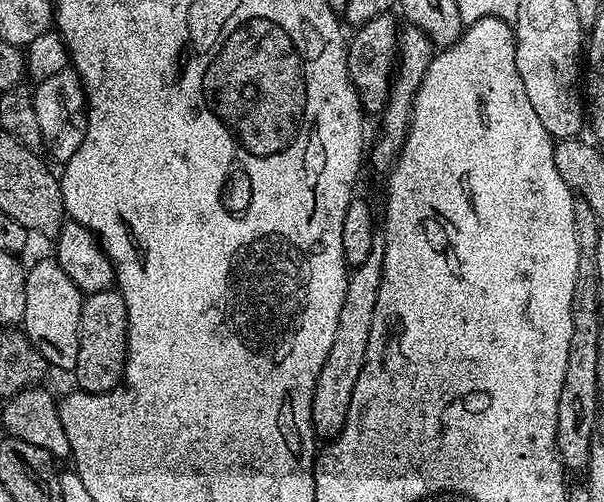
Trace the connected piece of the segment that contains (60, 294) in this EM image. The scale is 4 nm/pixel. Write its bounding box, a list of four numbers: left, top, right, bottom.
[21,256,84,371]

